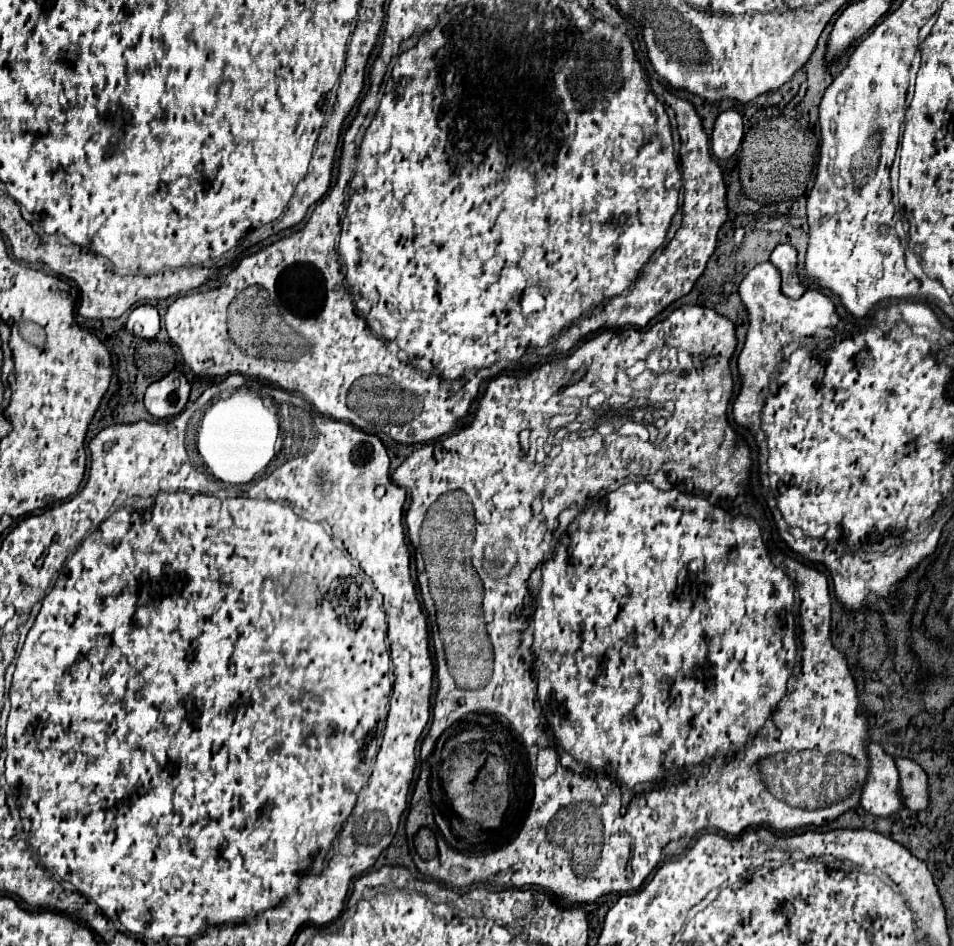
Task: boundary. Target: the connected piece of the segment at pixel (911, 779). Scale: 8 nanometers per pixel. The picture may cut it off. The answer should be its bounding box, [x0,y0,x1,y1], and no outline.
[894,758,928,812]

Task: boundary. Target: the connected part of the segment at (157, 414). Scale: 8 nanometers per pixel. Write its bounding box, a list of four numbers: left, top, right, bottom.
[144,370,190,418]

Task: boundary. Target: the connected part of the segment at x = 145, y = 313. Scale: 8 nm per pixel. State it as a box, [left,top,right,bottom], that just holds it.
[126,306,160,338]

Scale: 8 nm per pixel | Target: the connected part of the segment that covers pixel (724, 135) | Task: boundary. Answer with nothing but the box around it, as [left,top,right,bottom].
[712,110,744,160]

